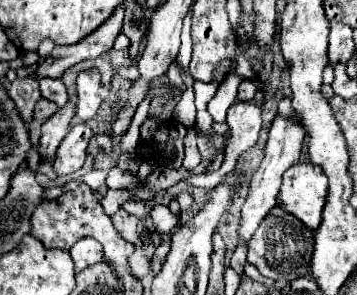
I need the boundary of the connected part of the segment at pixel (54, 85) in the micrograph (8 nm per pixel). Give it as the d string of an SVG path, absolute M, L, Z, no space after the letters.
M42 79L40 81L40 91L42 91L42 97L44 99L50 99L54 103L58 103L60 107L66 105L68 101L68 93L66 93L66 85L62 83L62 79Z

